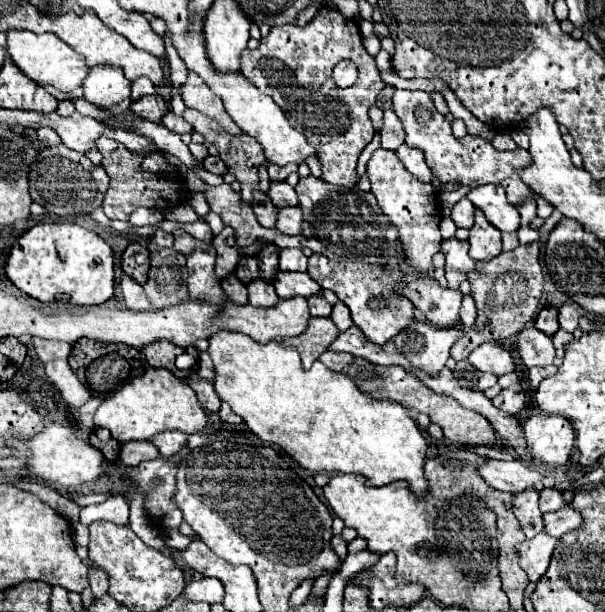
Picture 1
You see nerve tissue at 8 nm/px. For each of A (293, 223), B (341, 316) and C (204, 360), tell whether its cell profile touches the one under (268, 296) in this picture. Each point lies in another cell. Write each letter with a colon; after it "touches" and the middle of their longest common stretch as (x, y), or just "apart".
A: apart
B: apart
C: apart

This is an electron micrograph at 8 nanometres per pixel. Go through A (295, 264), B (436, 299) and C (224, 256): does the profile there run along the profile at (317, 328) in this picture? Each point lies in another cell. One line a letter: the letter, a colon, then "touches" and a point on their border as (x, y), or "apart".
A: apart
B: apart
C: apart

